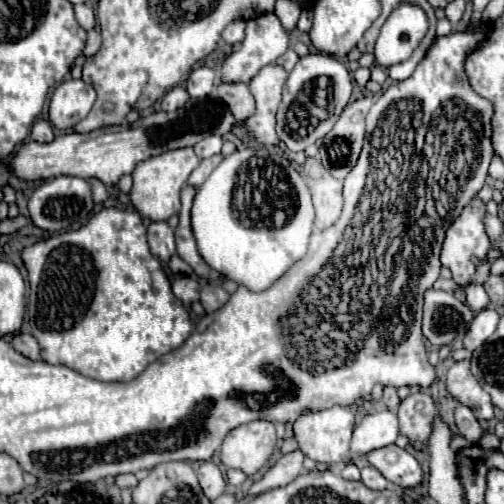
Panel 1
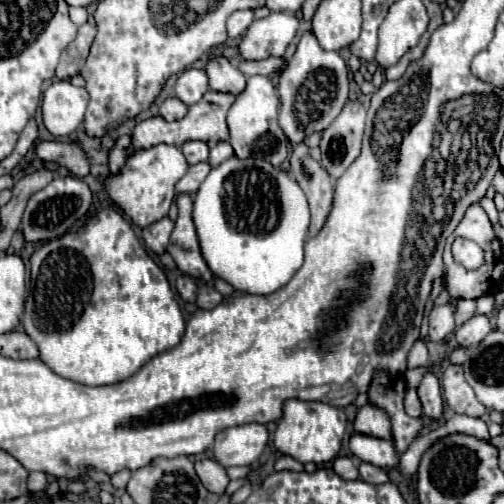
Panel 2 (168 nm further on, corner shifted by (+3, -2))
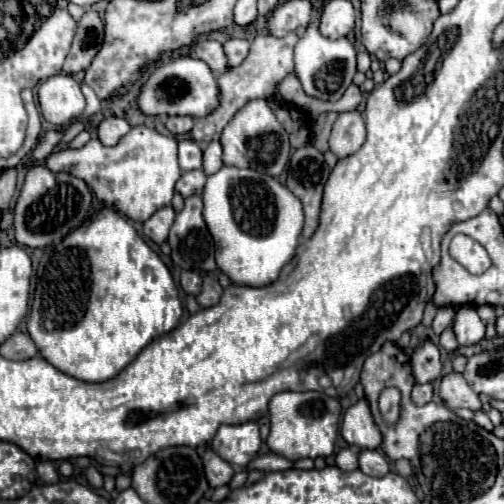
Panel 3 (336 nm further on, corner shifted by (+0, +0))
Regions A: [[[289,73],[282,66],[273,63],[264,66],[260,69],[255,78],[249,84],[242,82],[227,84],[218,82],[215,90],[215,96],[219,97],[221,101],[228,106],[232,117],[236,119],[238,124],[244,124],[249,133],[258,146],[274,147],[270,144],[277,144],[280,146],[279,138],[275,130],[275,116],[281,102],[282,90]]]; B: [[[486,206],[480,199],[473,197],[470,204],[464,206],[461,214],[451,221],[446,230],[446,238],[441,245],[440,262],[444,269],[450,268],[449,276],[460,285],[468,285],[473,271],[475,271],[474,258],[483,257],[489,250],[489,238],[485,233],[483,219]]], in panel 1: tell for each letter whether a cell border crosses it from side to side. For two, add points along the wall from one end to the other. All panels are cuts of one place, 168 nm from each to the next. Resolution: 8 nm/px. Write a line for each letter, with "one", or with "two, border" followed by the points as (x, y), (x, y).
A: two, border (248, 84), (249, 92), (255, 104), (255, 112), (242, 123)
B: one

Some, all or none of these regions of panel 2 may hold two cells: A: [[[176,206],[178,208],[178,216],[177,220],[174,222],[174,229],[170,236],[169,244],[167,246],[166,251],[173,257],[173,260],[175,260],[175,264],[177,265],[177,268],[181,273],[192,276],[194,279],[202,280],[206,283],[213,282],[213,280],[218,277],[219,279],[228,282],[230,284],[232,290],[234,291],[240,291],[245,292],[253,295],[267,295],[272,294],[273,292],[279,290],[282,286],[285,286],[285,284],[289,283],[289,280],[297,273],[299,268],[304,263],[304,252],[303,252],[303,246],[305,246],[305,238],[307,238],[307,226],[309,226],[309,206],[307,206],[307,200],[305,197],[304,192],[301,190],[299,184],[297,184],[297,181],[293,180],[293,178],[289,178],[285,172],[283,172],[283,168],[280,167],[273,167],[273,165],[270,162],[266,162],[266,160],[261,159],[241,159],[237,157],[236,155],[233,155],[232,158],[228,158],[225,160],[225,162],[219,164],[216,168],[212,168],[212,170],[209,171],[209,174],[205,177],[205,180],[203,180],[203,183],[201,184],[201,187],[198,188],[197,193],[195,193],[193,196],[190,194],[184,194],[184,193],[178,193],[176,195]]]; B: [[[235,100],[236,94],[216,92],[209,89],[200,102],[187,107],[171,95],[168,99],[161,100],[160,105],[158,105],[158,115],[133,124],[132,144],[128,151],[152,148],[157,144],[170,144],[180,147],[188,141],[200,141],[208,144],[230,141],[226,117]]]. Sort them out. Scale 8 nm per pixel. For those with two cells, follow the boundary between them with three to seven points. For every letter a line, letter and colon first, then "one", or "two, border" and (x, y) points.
A: two, border (193, 196), (191, 216), (199, 241), (200, 251), (208, 268), (215, 277)
B: two, border (188, 107), (183, 117), (172, 121), (168, 121), (158, 115)

